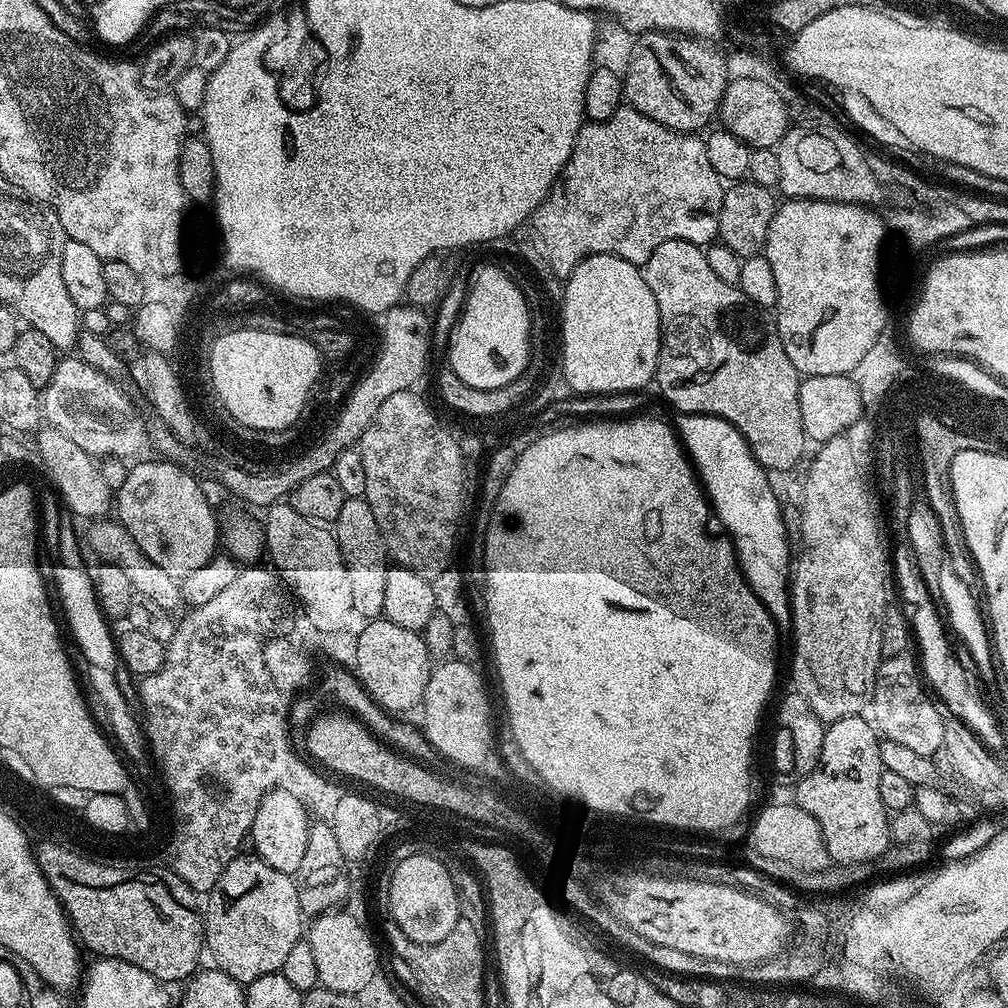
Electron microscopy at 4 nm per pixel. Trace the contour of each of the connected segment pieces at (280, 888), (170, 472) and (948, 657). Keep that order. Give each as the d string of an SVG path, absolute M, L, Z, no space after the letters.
M237 854L230 861L207 893L204 943L207 955L212 955L211 963L247 986L262 974L283 969L291 948L302 938L306 917L300 910L295 879L287 872L274 870L255 854L244 855Z
M144 458L133 463L128 469L125 482L114 492L114 516L130 534L130 538L134 538L142 554L146 554L146 558L154 562L154 566L162 566L166 574L182 578L198 570L200 566L206 566L206 562L210 562L212 557L217 555L218 520L216 524L216 512L212 509L212 504L208 501L203 486L199 484L200 480L187 467L181 467L176 462L171 464L168 460L148 459Z
M902 542L902 546L894 546L894 580L900 583L900 592L904 595L903 603L905 605L913 604L916 607L916 613L911 613L910 616L910 624L914 629L914 640L920 643L920 652L918 651L918 660L922 665L922 676L925 681L930 685L931 691L935 693L937 697L942 701L944 699L943 707L947 709L949 713L953 717L961 720L966 727L971 729L971 735L973 737L980 739L979 743L983 745L983 747L991 750L993 753L1000 754L1000 751L1006 747L1006 741L1002 736L1002 730L999 729L997 724L997 719L995 716L992 716L989 709L983 709L981 707L983 703L982 696L972 690L968 690L968 674L964 670L963 666L956 661L956 656L952 653L952 648L948 645L948 636L949 633L946 631L945 621L942 619L941 613L938 611L936 613L936 608L934 605L934 598L930 593L928 593L928 588L922 582L922 578L920 577L919 572L916 571L916 565L914 563L914 557L912 555L911 548L908 547L908 542Z

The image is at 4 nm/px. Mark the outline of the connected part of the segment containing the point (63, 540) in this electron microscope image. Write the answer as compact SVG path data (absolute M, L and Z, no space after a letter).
M61 513L57 523L58 535L56 542L56 552L54 558L56 566L54 568L54 582L58 590L58 598L62 606L62 618L68 624L71 636L74 638L79 652L85 659L87 665L100 667L110 673L117 673L120 668L119 652L116 649L116 638L112 634L109 621L106 619L100 628L98 618L106 618L98 602L95 604L86 604L86 600L82 600L82 578L90 580L89 565L85 562L84 556L80 550L80 544L76 536L74 528L74 518L71 513Z

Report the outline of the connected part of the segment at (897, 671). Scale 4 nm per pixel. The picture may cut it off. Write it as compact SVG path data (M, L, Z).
M905 654L881 659L874 682L870 720L883 739L898 742L899 745L914 750L914 754L934 754L934 750L943 746L943 726L946 719L945 713L938 704L936 709L935 703L937 704L937 701L930 695L918 671L918 660L915 655Z

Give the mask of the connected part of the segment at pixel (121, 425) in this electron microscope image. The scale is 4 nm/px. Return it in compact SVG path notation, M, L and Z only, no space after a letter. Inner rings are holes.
M65 355L57 363L53 377L42 389L42 416L47 427L62 430L66 438L82 446L82 450L86 450L86 454L90 454L93 458L116 457L128 462L133 458L143 457L147 453L144 451L148 448L148 428L144 425L135 402L128 397L127 390L116 381L116 378L90 366L85 360L80 359L79 355Z

